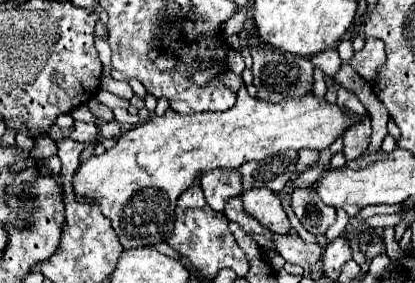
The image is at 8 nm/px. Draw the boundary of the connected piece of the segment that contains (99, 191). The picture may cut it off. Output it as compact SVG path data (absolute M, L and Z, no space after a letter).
M246 87L238 91L238 101L232 109L224 113L176 113L168 109L164 115L154 115L142 125L122 133L112 149L102 155L92 155L82 161L74 173L72 185L76 201L98 205L100 211L112 221L112 229L120 239L124 249L132 247L154 247L166 241L174 231L176 201L194 183L198 173L208 173L214 169L238 169L248 161L262 161L280 151L300 151L316 149L322 151L334 143L336 137L344 133L348 125L356 121L354 115L346 115L338 105L328 105L324 99L316 99L312 93L300 101L286 101L284 105L274 105L248 95Z

